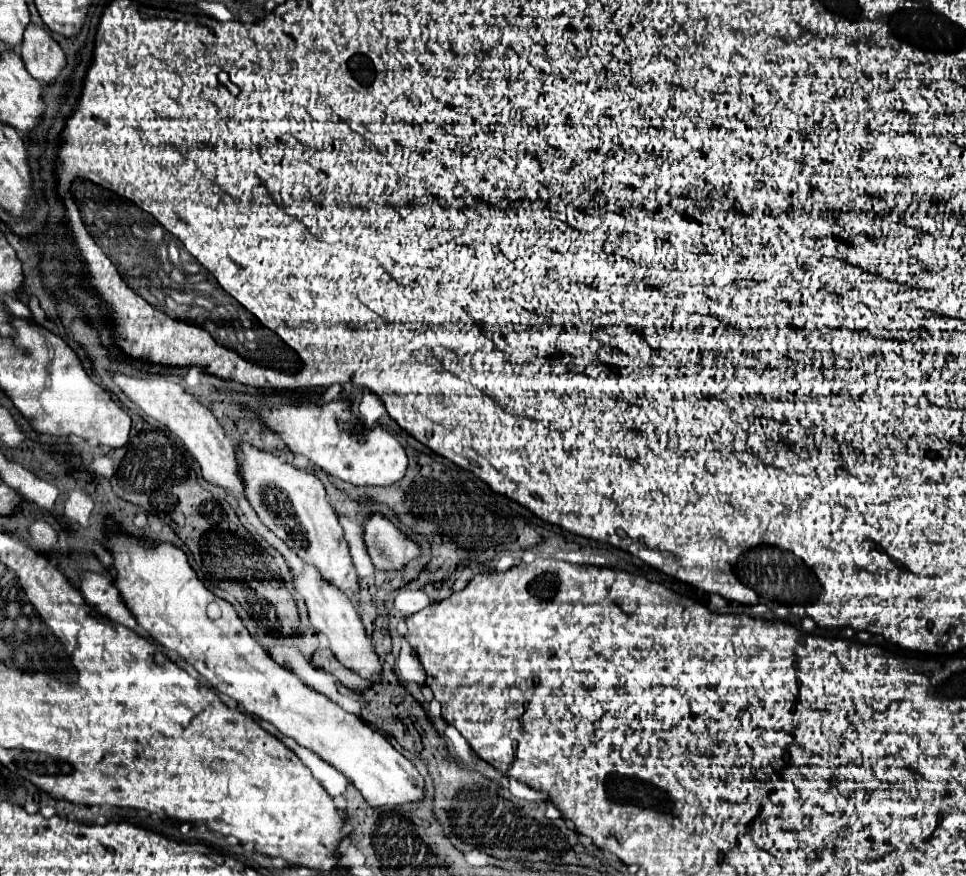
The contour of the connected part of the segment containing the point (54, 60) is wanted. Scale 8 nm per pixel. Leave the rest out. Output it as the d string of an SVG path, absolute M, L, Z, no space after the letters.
M29 23L19 45L19 55L27 71L41 83L51 83L65 65L65 53L59 43L39 25Z

